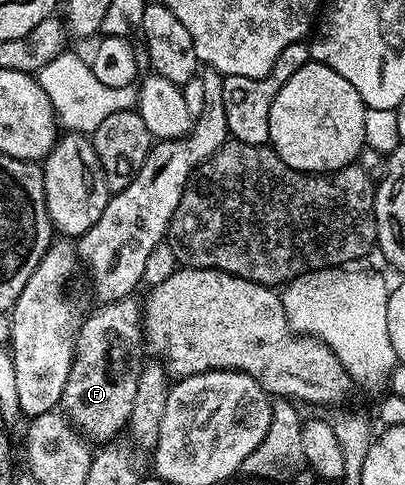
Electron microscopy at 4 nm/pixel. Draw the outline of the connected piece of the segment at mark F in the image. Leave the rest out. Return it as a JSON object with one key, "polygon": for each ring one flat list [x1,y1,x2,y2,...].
{"polygon":[[134,300,112,301,102,306,100,313,95,313,73,337,73,356,69,367,69,379,65,379,65,391,59,400,61,412,70,422,71,428,78,431,88,442,111,441,127,428,129,411,133,411,133,395,137,395,137,380,127,373,119,373,115,361,127,357,127,332,137,325,137,305]]}

